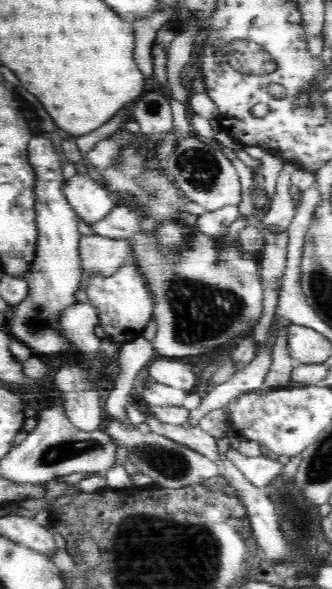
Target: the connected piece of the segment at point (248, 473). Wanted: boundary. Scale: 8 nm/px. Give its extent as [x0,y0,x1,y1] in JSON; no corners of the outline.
[226,446,283,489]

